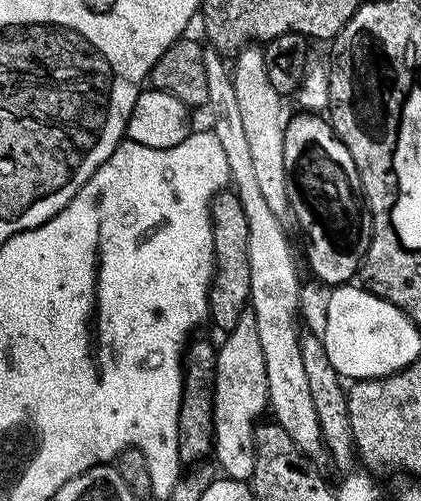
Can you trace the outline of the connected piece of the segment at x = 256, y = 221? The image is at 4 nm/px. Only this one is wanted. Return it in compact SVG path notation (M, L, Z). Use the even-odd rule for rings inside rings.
M213 48L203 49L204 72L208 75L208 100L206 106L214 117L212 129L216 140L220 140L224 148L224 156L228 156L228 168L230 169L230 180L233 189L238 195L240 204L244 204L244 216L248 216L248 264L252 272L252 284L250 285L249 313L254 315L256 332L260 332L260 348L264 348L264 368L266 369L266 383L268 384L269 413L273 421L278 423L288 436L297 444L299 450L311 460L318 460L323 457L324 447L322 444L322 433L320 432L320 420L316 420L316 403L312 400L312 392L308 385L308 379L304 372L304 363L300 356L300 344L298 336L300 327L294 319L294 313L298 310L298 266L294 263L294 254L290 251L290 242L286 239L286 228L284 224L268 208L268 200L258 186L252 152L248 149L248 136L244 133L244 123L240 117L240 103L236 100L236 88L232 88L232 74L224 63L223 55Z

